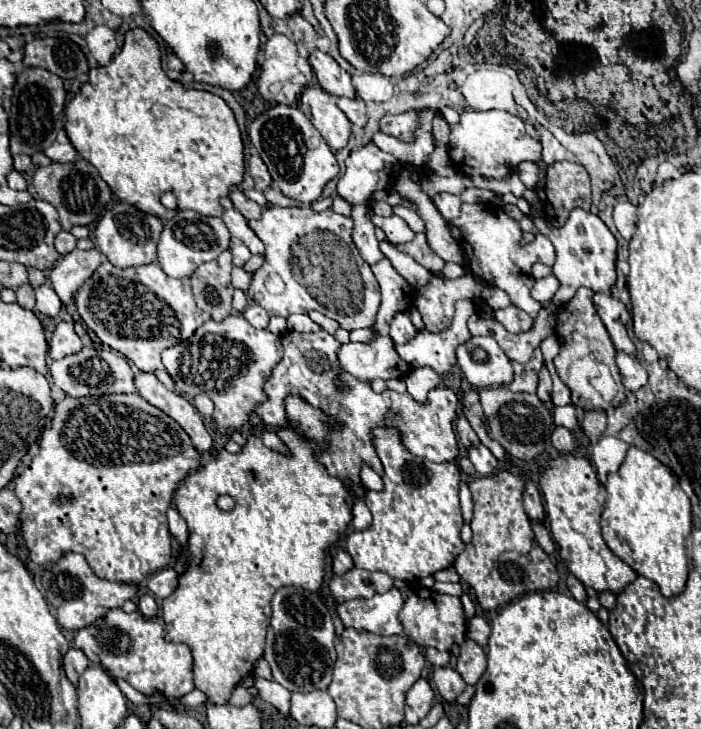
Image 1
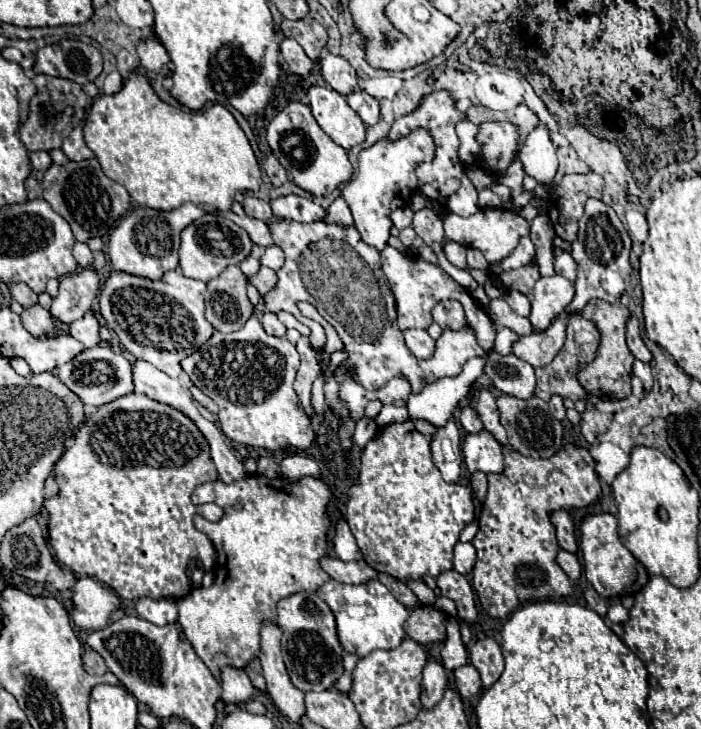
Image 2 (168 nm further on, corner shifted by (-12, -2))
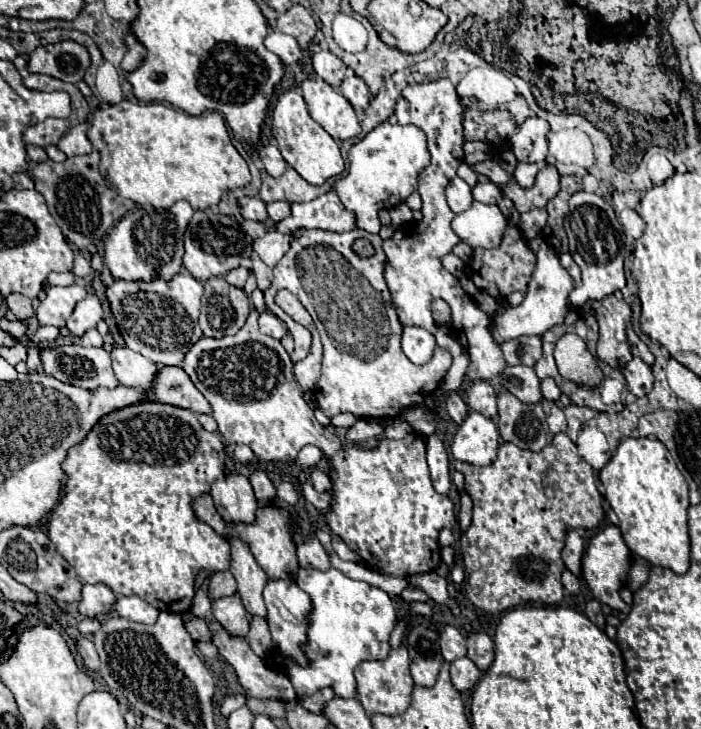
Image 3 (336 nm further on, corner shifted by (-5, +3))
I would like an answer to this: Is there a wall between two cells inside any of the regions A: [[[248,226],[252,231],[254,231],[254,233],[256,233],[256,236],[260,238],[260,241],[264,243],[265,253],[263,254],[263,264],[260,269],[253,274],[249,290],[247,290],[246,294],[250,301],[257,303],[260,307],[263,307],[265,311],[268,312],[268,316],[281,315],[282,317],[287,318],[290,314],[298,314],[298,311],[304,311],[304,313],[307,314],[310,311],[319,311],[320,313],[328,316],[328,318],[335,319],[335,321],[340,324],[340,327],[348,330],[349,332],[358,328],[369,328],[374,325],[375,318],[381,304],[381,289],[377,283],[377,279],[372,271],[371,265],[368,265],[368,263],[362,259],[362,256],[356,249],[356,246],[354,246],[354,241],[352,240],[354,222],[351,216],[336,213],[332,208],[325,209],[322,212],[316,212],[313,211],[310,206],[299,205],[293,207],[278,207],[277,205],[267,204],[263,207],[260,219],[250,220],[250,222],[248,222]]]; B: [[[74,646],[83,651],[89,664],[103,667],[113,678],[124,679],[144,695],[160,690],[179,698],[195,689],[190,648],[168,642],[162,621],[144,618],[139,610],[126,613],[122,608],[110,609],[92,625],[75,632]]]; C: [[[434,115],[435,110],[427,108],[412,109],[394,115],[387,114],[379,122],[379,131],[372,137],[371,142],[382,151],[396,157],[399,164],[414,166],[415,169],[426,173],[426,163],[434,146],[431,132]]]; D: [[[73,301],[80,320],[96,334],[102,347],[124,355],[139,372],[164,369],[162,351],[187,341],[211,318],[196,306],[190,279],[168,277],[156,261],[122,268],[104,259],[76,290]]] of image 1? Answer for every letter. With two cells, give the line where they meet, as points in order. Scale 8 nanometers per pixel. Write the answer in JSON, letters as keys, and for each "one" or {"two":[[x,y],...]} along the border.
{"A":"one","B":"one","C":{"two":[[427,109],[419,115],[419,123],[412,134],[412,138],[407,142],[379,131]]},"D":"one"}

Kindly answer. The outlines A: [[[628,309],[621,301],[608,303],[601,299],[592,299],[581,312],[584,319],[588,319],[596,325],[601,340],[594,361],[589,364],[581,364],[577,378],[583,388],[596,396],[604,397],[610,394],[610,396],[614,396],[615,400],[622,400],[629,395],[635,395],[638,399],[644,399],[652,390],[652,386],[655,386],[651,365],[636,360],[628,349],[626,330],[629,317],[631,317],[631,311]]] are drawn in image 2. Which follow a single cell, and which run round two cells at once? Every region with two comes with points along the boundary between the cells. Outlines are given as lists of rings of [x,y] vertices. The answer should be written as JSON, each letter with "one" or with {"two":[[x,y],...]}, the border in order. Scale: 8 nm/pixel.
{"A":{"two":[[635,359],[632,363],[630,377],[631,394]]}}

